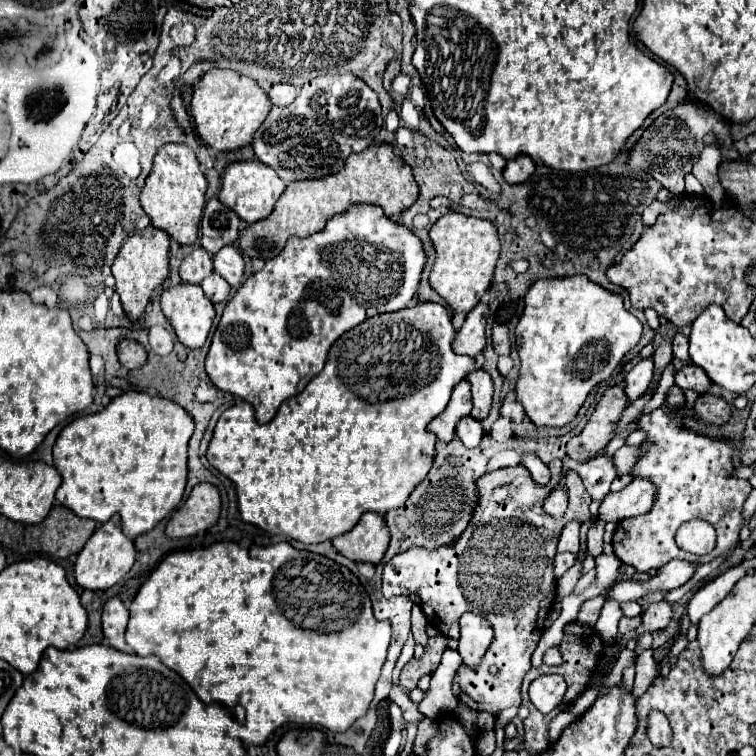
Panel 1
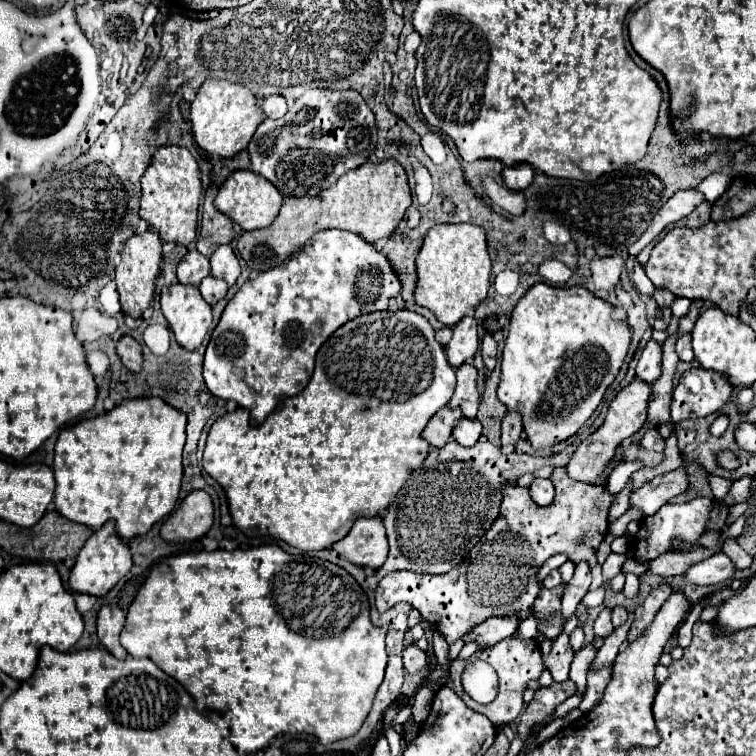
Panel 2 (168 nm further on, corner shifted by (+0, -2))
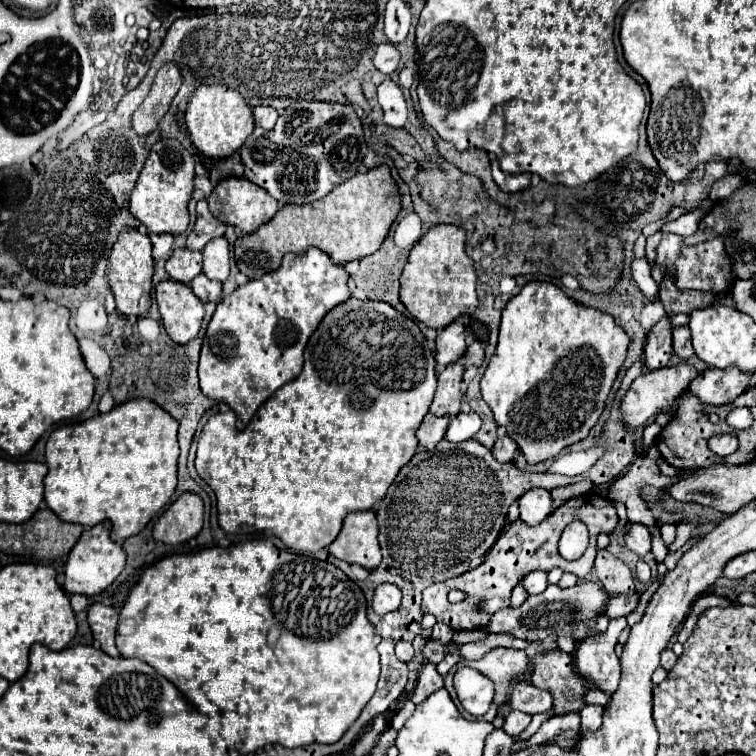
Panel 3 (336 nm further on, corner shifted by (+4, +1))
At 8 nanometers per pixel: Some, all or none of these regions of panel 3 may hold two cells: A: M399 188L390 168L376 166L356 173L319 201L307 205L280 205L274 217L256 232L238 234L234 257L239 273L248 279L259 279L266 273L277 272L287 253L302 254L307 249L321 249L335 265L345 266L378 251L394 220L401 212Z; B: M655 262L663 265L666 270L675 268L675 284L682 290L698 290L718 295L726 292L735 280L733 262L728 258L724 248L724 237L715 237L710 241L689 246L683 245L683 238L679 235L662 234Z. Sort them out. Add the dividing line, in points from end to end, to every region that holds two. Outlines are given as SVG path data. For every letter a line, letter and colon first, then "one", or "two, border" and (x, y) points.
A: one
B: one

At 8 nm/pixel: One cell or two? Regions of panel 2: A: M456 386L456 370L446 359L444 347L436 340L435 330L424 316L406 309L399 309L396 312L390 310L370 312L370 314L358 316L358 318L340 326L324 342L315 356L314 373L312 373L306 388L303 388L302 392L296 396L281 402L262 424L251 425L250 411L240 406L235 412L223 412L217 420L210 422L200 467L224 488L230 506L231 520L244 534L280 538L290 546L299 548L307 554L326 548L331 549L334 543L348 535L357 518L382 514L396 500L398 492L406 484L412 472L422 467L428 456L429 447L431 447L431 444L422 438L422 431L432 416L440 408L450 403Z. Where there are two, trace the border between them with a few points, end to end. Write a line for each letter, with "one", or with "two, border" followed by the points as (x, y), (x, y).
A: one

